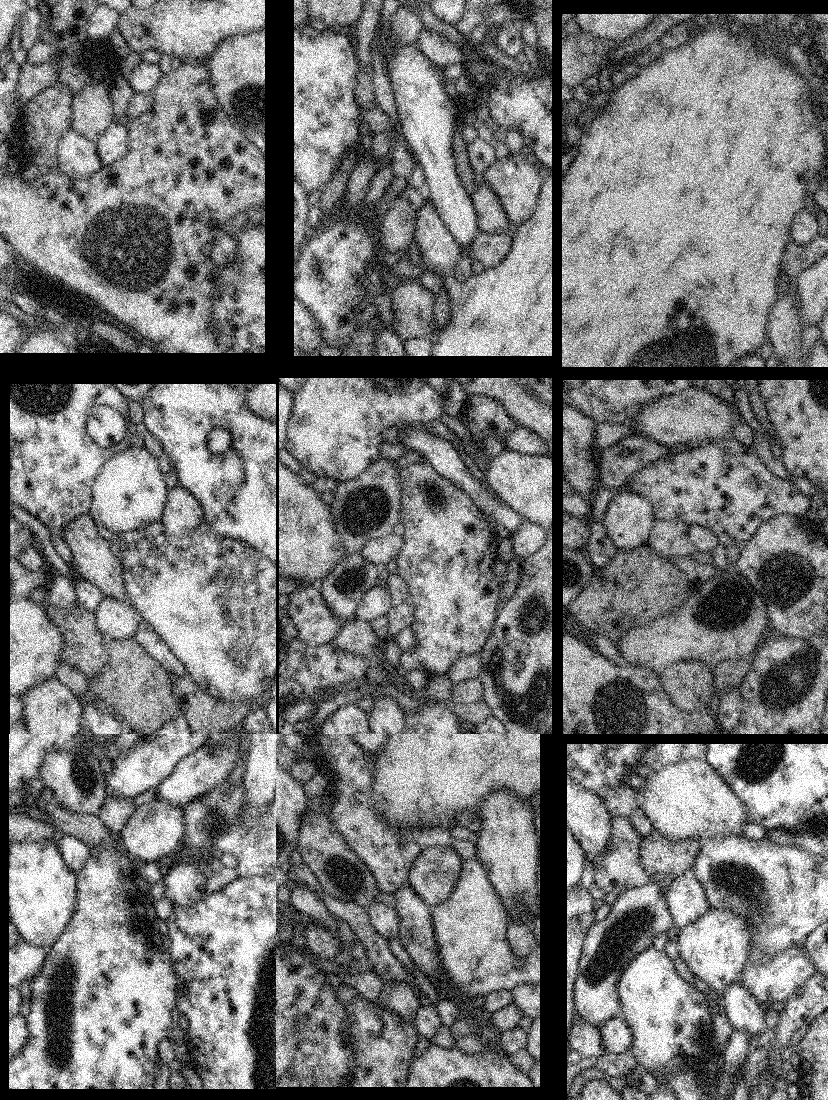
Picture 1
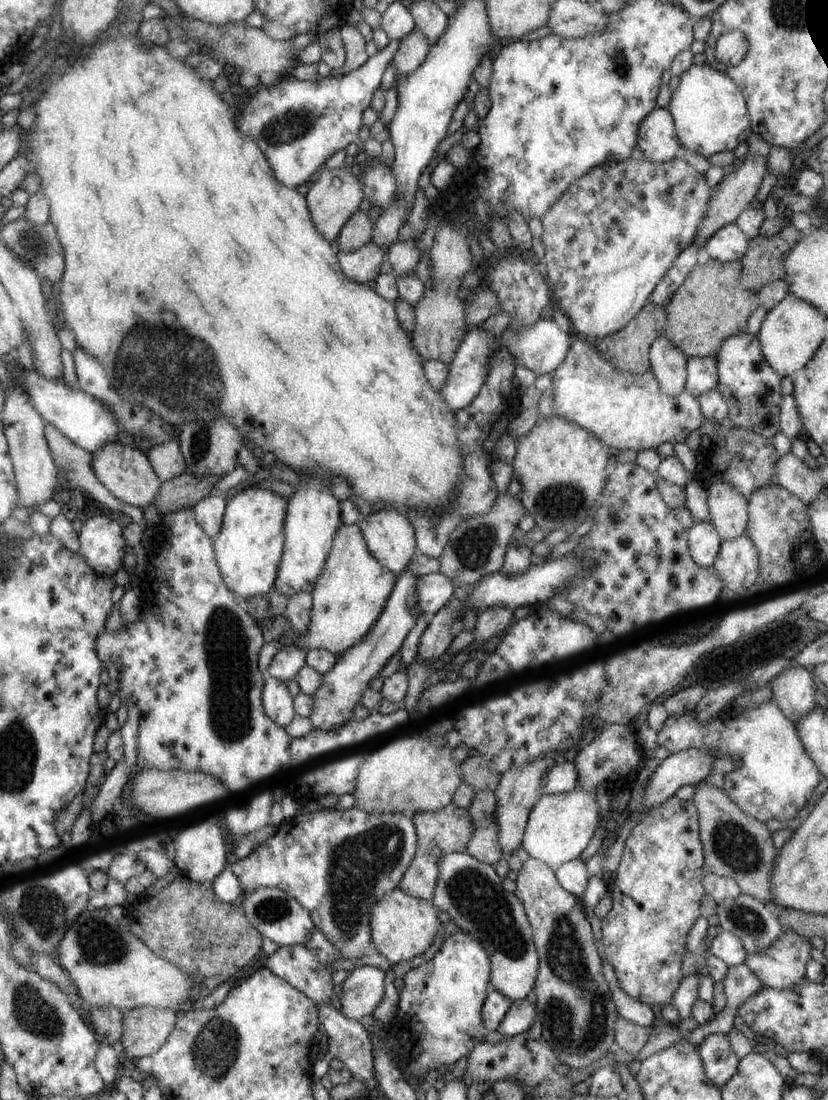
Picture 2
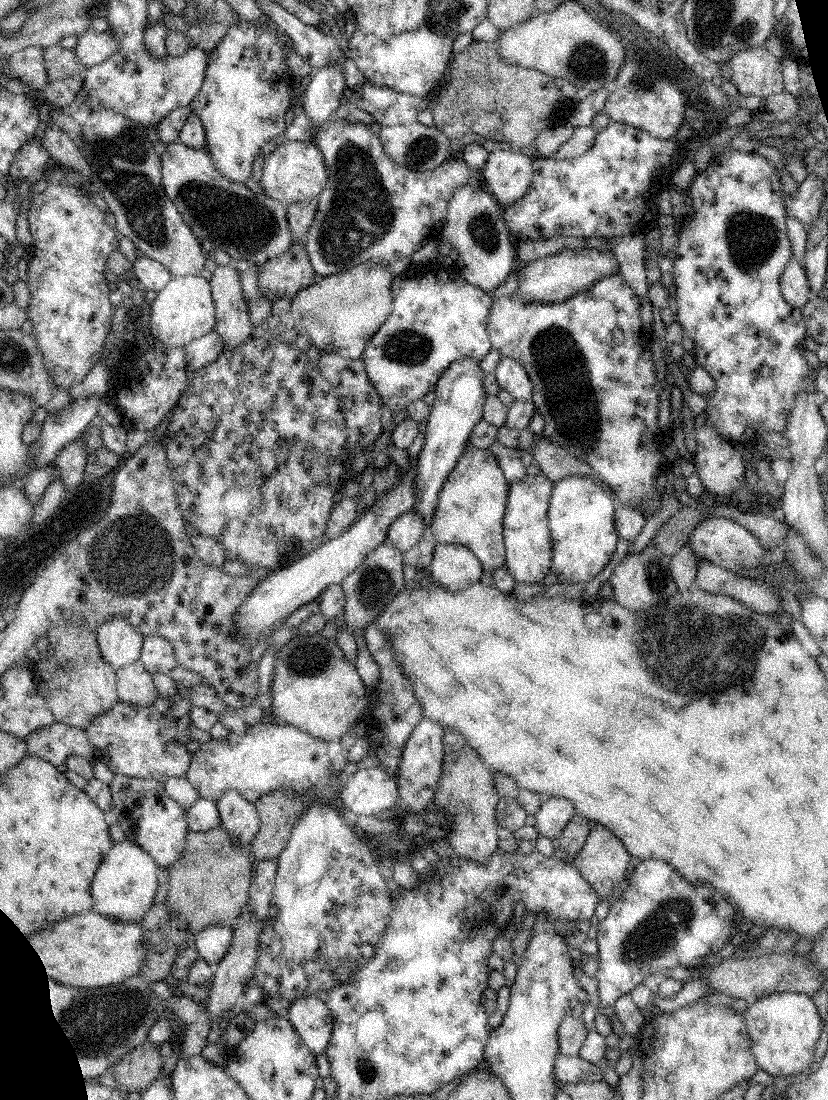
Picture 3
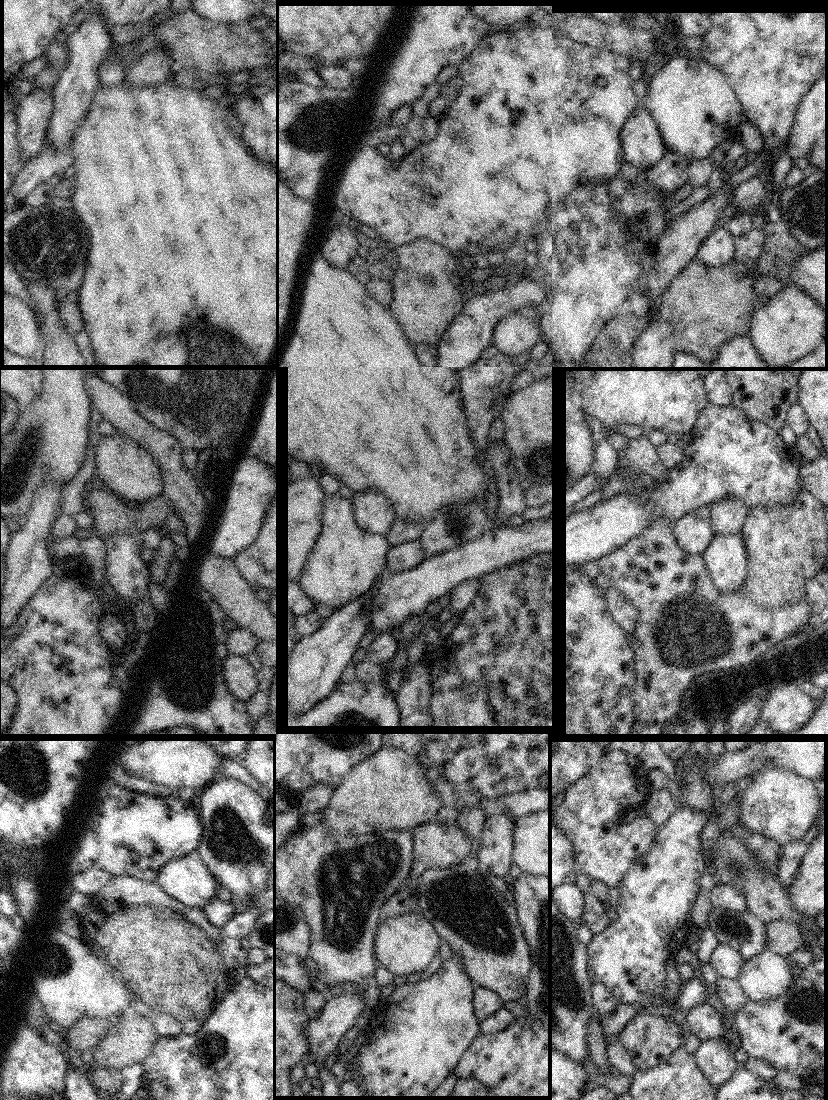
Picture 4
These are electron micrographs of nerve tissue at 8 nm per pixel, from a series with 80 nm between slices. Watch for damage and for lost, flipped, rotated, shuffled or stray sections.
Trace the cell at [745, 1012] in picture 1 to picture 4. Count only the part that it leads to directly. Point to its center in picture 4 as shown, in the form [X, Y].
[337, 1016]

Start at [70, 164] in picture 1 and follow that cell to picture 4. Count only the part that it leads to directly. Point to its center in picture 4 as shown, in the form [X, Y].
[726, 558]

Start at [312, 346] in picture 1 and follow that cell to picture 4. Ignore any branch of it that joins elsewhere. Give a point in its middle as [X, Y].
[516, 334]

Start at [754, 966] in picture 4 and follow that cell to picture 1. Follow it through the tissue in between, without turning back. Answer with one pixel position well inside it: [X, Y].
[308, 612]

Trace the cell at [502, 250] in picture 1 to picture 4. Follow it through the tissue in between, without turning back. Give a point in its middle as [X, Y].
[342, 248]

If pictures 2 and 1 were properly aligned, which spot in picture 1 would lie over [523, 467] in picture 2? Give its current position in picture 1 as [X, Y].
[299, 801]

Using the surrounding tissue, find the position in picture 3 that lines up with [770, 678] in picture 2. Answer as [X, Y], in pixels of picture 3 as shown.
[22, 518]

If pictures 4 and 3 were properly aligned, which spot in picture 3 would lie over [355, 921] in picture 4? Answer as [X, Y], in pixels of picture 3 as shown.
[345, 175]

